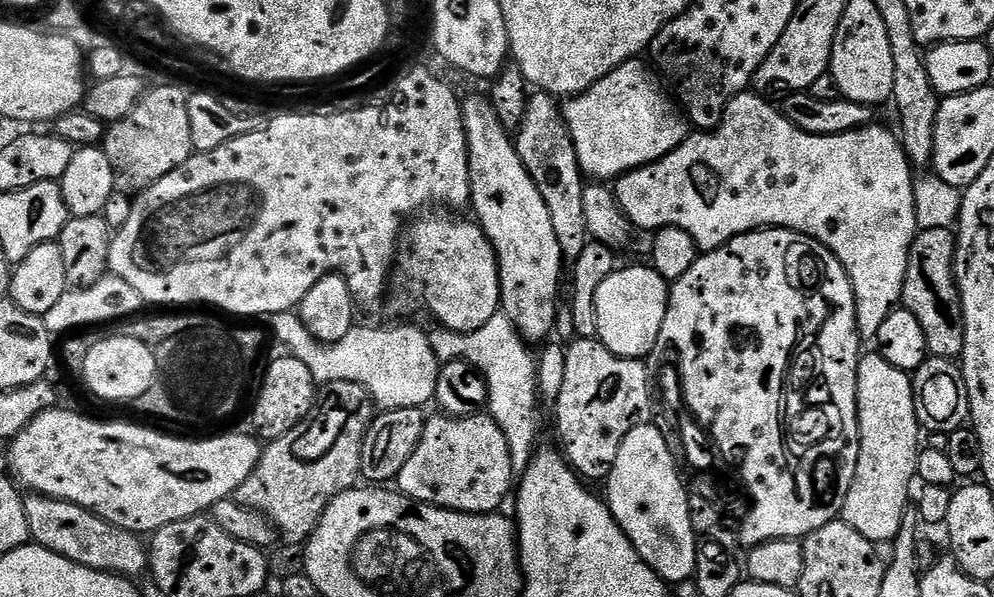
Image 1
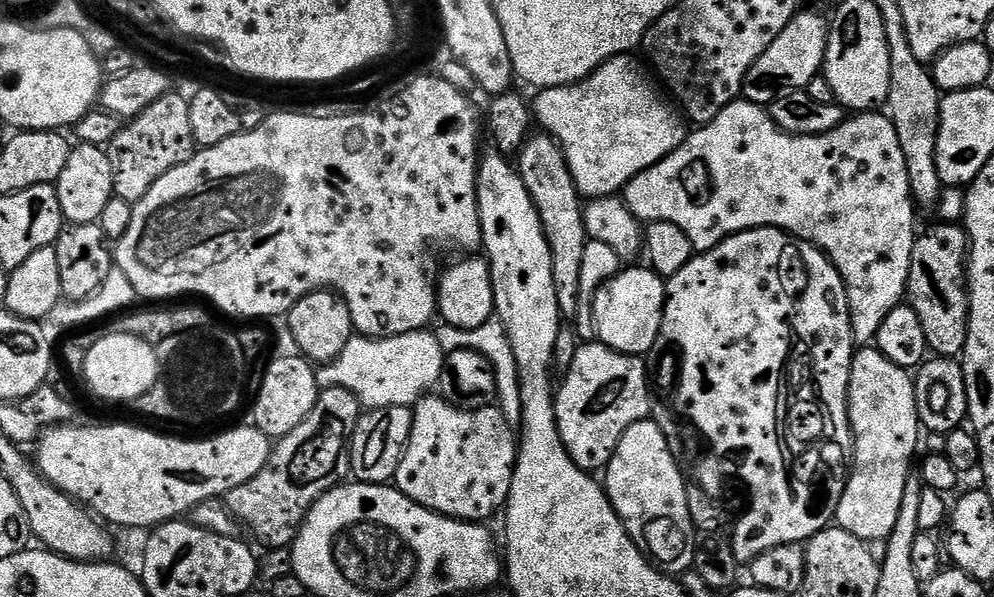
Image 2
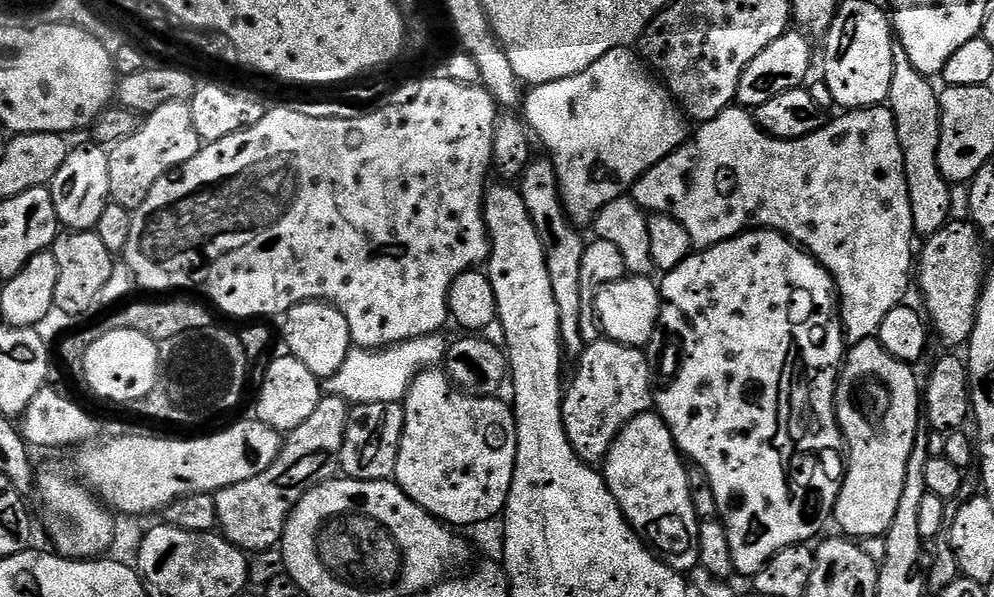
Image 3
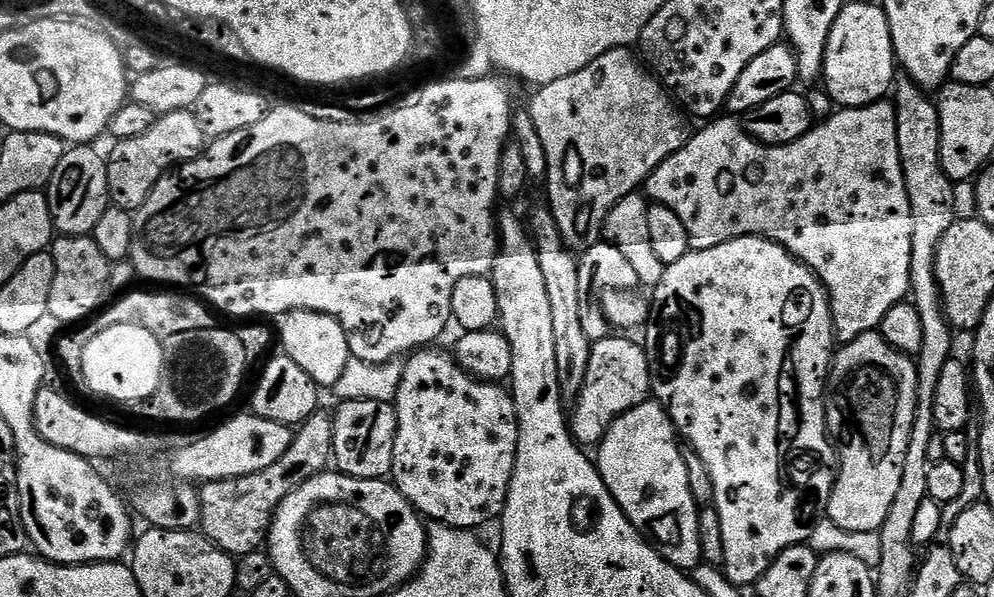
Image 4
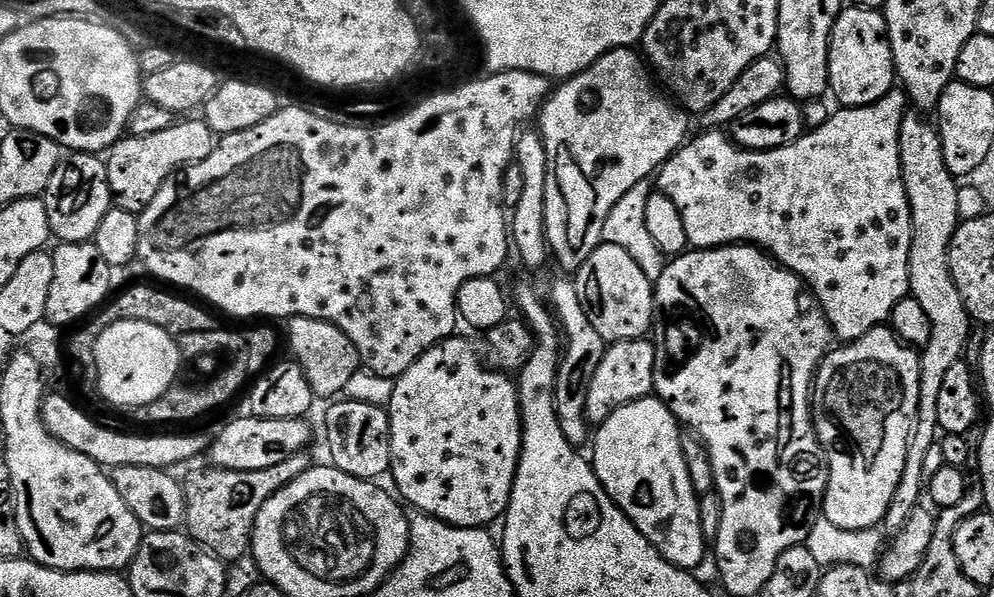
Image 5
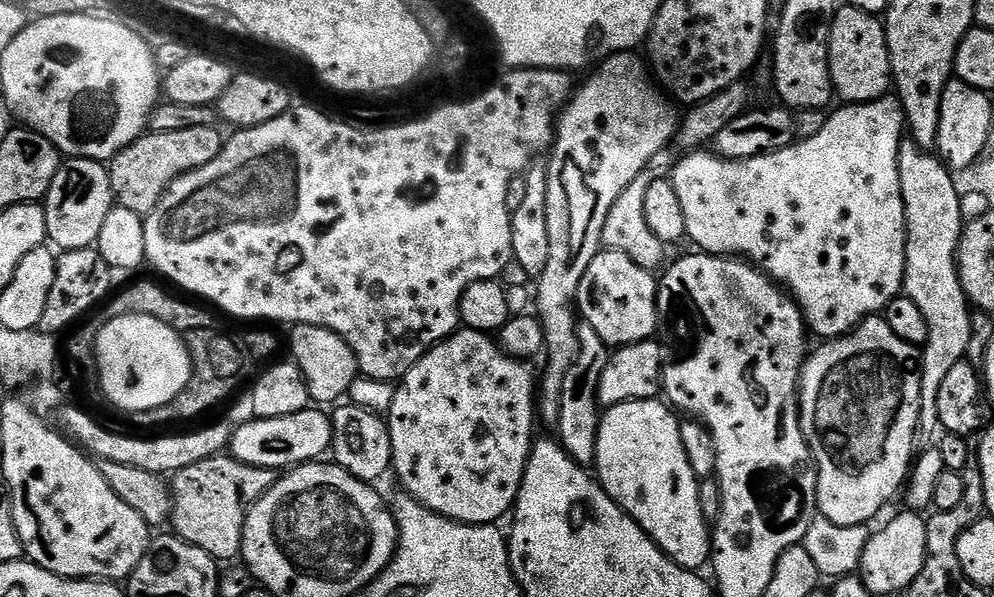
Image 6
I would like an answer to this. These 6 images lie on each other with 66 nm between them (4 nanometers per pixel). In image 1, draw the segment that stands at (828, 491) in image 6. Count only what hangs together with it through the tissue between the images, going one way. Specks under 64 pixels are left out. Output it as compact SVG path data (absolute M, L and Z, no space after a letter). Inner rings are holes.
M878 354L861 355L858 366L858 394L856 395L856 413L860 427L860 453L858 466L854 474L854 482L846 494L842 519L862 538L871 540L895 540L898 530L904 521L904 512L910 507L908 491L912 488L912 480L917 479L916 463L920 457L922 447L922 429L916 411L914 410L914 390L912 389L912 376L898 370L898 366L890 366L886 358Z

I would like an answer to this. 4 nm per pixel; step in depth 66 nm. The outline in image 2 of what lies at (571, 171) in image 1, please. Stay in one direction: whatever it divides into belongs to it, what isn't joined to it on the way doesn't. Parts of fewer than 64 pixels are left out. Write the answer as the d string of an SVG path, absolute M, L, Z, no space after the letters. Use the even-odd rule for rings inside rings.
M529 135L523 150L518 153L518 171L522 182L526 182L526 190L530 190L530 198L538 210L538 218L542 218L542 230L546 234L546 242L550 242L550 258L554 266L554 290L558 294L561 317L572 318L578 310L578 294L582 282L582 257L589 242L584 221L585 201L576 189L576 183L570 174L570 166L566 162L566 154L560 148L560 143L553 136L536 135Z

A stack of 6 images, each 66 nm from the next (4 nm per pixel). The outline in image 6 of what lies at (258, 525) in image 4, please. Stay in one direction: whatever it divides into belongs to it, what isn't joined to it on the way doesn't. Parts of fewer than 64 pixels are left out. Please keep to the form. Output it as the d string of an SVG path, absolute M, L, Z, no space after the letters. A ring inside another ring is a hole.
M230 454L211 456L171 477L172 512L170 528L180 539L206 550L217 562L232 562L240 556L244 523L248 510L262 494L276 484L275 468L259 468L243 464Z

